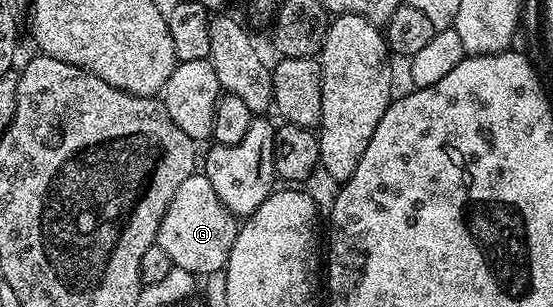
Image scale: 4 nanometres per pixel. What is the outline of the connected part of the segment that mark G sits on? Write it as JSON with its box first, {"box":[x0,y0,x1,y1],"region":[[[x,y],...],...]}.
{"box":[156,173,239,277],"region":[[[195,173],[185,176],[179,182],[178,192],[174,200],[168,205],[164,217],[160,221],[160,229],[156,245],[168,253],[171,264],[185,271],[190,271],[196,277],[202,275],[214,275],[225,268],[228,257],[231,255],[230,250],[238,236],[239,220],[229,211],[216,195],[216,189],[212,189],[212,181],[204,173]]]}

